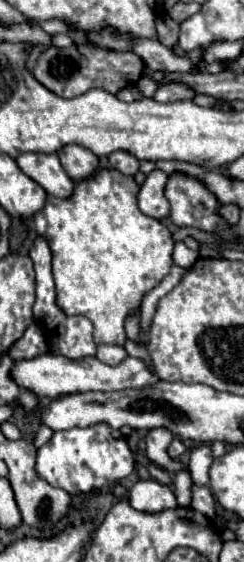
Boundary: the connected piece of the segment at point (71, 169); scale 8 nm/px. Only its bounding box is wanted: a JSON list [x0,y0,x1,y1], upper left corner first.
[57,144,99,180]

